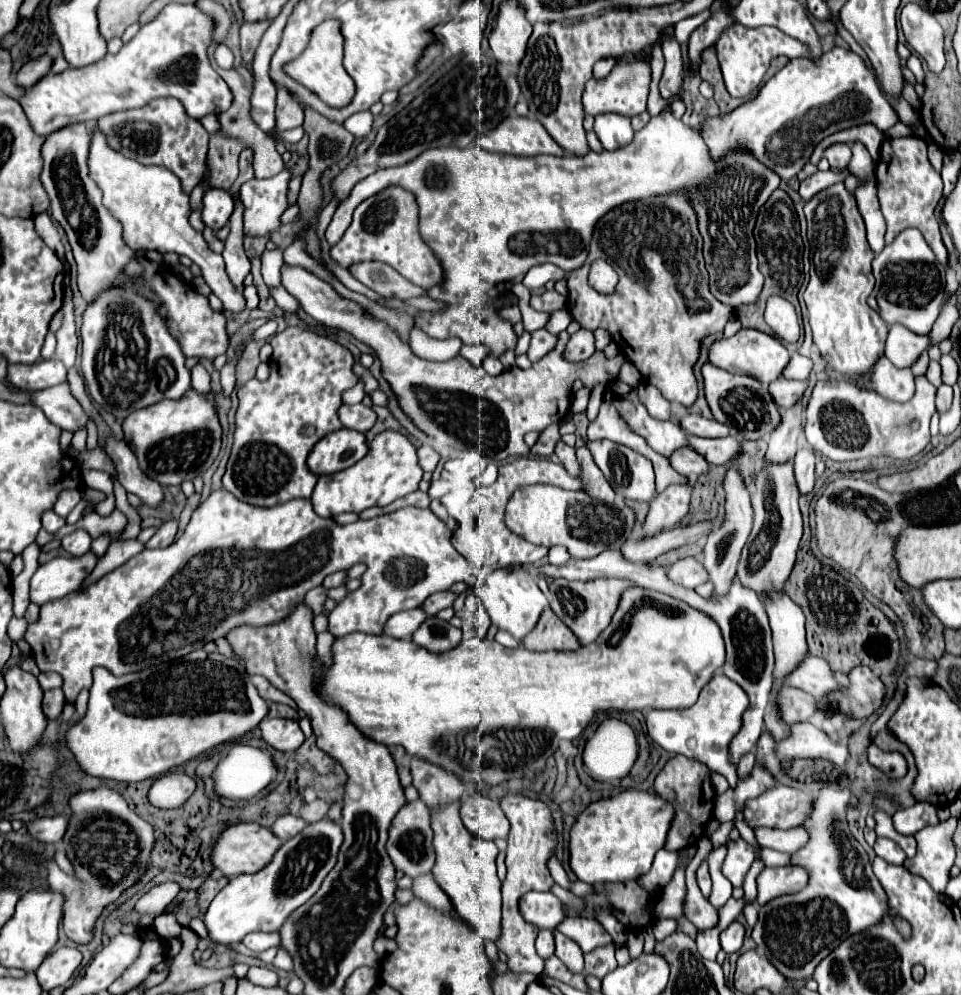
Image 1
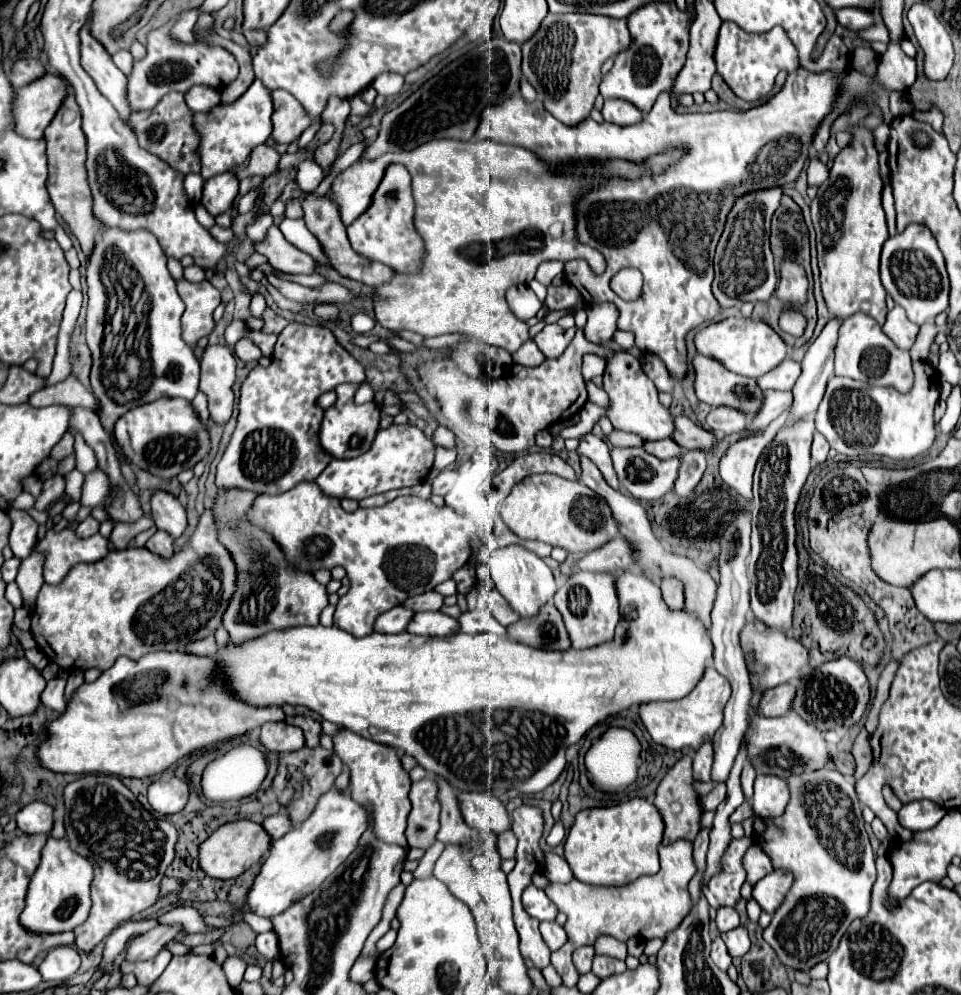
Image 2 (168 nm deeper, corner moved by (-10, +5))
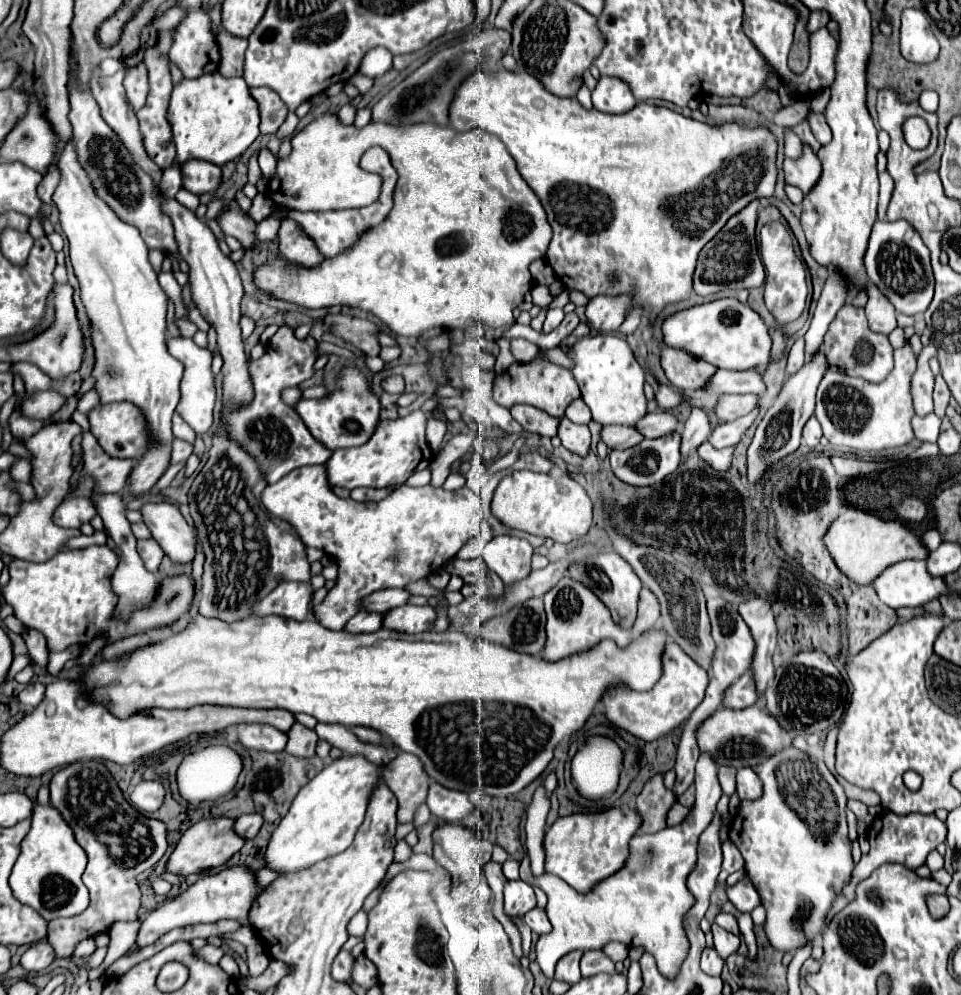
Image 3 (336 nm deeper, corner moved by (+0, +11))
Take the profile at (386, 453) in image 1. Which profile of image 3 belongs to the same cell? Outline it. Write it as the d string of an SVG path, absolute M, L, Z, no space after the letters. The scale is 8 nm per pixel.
M443 408L439 410L415 410L405 418L381 420L369 442L355 448L339 448L333 452L327 462L327 474L331 486L343 486L347 490L365 486L365 488L389 488L401 486L413 474L421 460L431 458L431 448L425 440L425 426L429 418L447 422Z

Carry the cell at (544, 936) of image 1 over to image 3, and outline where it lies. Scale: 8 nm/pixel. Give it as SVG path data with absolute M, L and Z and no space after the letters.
M533 908L533 910L529 910L525 916L523 916L523 920L531 926L531 930L535 932L535 934L547 934L549 930L551 930L551 924L549 924L549 918L547 918L547 914L545 914L545 910L543 908Z

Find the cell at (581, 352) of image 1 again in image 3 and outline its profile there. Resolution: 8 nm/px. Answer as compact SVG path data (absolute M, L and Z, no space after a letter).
M619 294L619 296L595 296L587 304L587 320L593 328L603 332L615 332L623 324L627 310L633 304L631 294Z

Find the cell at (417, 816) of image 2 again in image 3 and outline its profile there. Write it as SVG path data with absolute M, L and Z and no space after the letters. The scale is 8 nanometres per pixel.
M397 756L383 768L381 776L399 800L398 823L411 822L417 806L423 804L427 796L429 776L425 774L423 764L415 756Z

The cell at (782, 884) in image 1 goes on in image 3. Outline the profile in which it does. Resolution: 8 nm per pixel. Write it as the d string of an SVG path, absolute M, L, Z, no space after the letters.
M749 878L737 882L735 886L727 886L727 898L739 912L751 912L755 906L761 904L759 894Z

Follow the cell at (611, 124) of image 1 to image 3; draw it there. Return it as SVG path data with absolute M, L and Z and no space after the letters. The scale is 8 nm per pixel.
M601 76L597 80L597 86L591 92L591 98L597 110L609 112L609 114L623 114L637 104L627 82L611 76Z

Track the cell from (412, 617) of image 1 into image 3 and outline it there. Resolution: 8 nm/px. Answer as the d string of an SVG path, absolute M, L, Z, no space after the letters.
M357 612L349 622L347 622L347 632L361 634L361 632L375 632L383 626L383 616L377 612Z

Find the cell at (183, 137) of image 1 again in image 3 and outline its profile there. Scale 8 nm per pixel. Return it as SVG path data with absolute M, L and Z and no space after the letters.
M147 46L143 52L143 62L147 64L147 72L149 72L149 96L145 106L137 112L139 118L139 126L141 126L141 134L143 134L143 142L145 142L145 150L149 154L149 158L161 168L169 168L175 162L175 144L173 144L173 136L171 136L171 126L167 122L167 106L169 106L169 94L173 88L171 82L171 74L169 74L169 66L167 60L163 58L163 50L159 52L157 46Z

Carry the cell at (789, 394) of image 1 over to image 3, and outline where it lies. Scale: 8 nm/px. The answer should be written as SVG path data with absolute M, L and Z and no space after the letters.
M755 408L755 410L749 412L747 416L741 416L741 418L737 418L737 420L733 420L733 422L727 422L727 424L717 426L717 428L711 432L711 436L709 436L709 442L711 442L715 448L735 446L735 444L741 440L741 436L745 434L745 430L755 422L757 412L759 412L759 410Z

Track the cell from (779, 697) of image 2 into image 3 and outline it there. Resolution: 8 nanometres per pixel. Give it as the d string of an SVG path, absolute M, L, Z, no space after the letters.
M743 674L743 678L739 678L737 682L733 682L725 696L723 696L723 706L725 708L735 708L735 710L741 710L741 708L747 708L747 706L753 706L757 704L759 700L759 694L755 690L755 684L751 680L749 674Z

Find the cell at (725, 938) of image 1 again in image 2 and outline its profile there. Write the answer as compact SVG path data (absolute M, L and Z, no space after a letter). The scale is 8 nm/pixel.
M745 926L733 928L733 930L725 932L725 934L721 934L721 938L723 938L723 942L727 944L727 950L729 950L729 954L731 954L733 958L747 954L747 950L749 950L749 946L751 946L751 942L749 942L749 932L747 932Z

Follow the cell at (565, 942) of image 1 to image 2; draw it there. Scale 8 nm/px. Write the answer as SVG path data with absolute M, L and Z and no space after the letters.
M579 946L575 952L573 952L573 964L575 964L575 968L581 972L581 974L585 974L585 972L589 972L591 970L591 960L593 960L593 946Z

